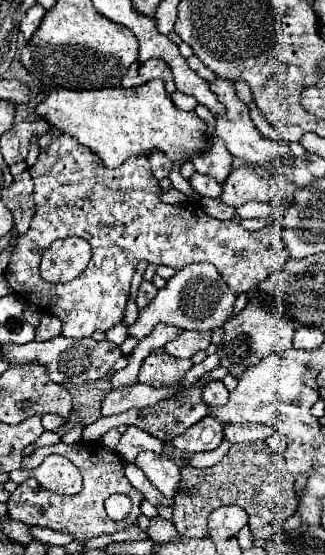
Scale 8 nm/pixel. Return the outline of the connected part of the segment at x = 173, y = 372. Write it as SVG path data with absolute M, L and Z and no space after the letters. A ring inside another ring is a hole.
M156 349L144 359L138 381L156 389L180 385L190 367L192 367L190 359L172 357L162 353L162 349Z

